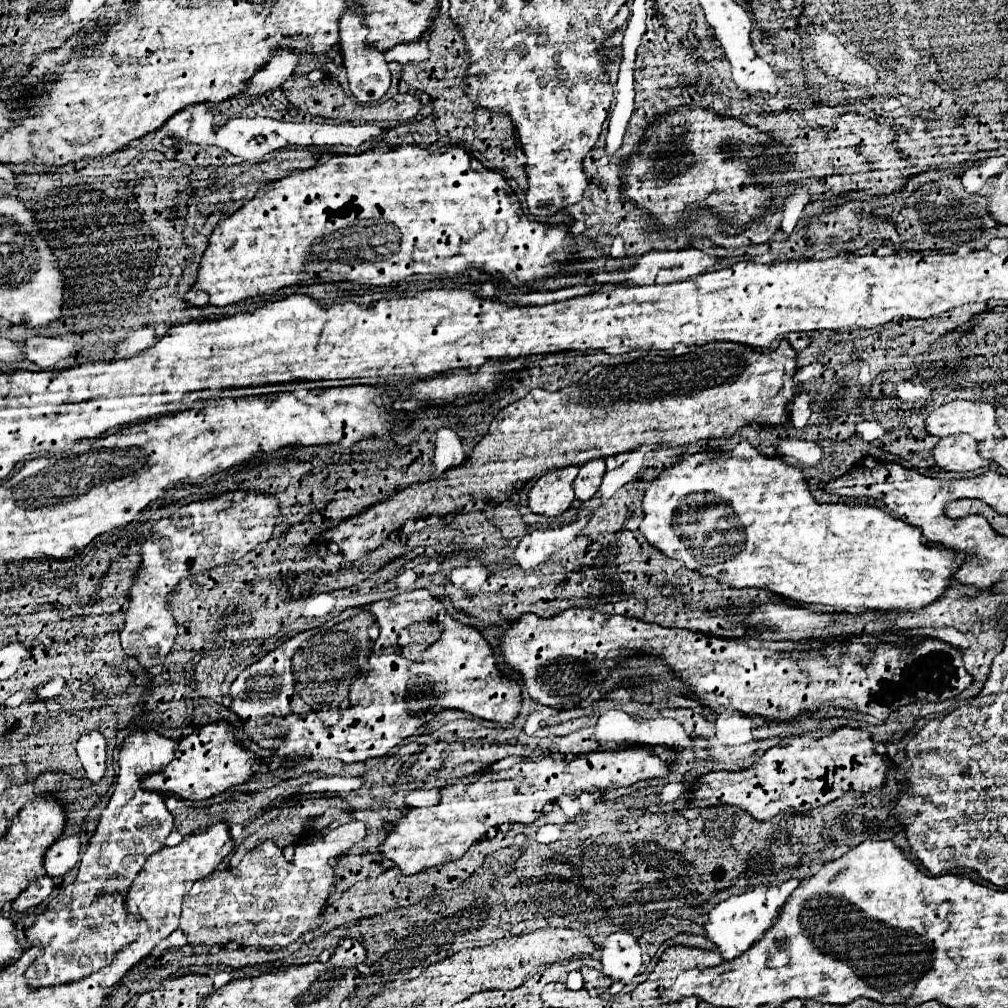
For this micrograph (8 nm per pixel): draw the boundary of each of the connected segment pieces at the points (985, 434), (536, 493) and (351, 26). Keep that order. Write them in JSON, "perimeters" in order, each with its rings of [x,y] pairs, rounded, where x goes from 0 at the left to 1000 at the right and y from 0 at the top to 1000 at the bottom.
{"perimeters":[[[[945,397],[928,405],[920,417],[918,425],[924,433],[945,433],[945,431],[961,431],[967,437],[989,435],[993,425],[987,421],[987,405],[977,399],[963,397]]],[[[557,464],[549,466],[529,478],[525,486],[525,506],[539,512],[555,512],[566,504],[568,494],[568,476],[574,464]]],[[[344,10],[338,18],[340,63],[342,63],[344,77],[346,77],[346,89],[360,103],[378,99],[382,95],[382,91],[386,89],[386,83],[388,83],[388,71],[384,67],[384,62],[380,60],[380,54],[376,50],[370,50],[370,48],[362,46],[362,36],[364,34],[366,34],[366,30],[360,26],[360,16]]]]}

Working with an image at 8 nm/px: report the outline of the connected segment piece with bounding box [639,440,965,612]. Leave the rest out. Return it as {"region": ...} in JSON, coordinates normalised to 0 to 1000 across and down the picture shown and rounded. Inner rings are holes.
{"region":[[[737,437],[735,440],[731,440],[729,446],[693,448],[693,450],[682,452],[676,460],[670,460],[668,464],[662,464],[660,468],[656,468],[640,486],[638,508],[640,508],[640,512],[638,512],[636,520],[634,520],[634,528],[642,534],[642,538],[646,542],[656,546],[660,552],[680,558],[680,562],[684,565],[689,565],[689,567],[693,567],[697,571],[707,571],[715,579],[723,579],[727,583],[761,583],[767,589],[791,595],[793,599],[818,599],[818,601],[826,601],[830,607],[852,607],[852,605],[854,607],[856,605],[900,607],[900,605],[918,603],[918,601],[926,599],[928,595],[932,595],[936,591],[936,587],[939,585],[945,569],[953,563],[953,560],[957,556],[957,550],[953,550],[953,548],[932,544],[932,542],[922,542],[908,522],[898,520],[896,516],[892,516],[892,514],[888,514],[884,510],[878,510],[876,506],[872,506],[868,502],[856,502],[856,500],[811,500],[807,496],[805,488],[803,488],[803,480],[797,474],[795,464],[785,462],[785,460],[777,458],[775,454],[755,452],[743,440],[743,437]]]}

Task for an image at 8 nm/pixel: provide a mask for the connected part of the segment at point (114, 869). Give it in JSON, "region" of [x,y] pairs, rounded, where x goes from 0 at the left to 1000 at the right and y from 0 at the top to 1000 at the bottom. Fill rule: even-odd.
{"region":[[[140,722],[124,732],[116,754],[118,768],[114,772],[112,790],[100,808],[78,861],[78,869],[90,869],[96,873],[76,873],[68,877],[64,881],[64,889],[57,889],[47,899],[57,903],[45,903],[39,907],[37,915],[25,923],[31,937],[45,940],[45,946],[27,962],[27,970],[33,978],[59,978],[80,972],[106,958],[116,942],[136,931],[136,913],[124,903],[122,891],[130,869],[140,865],[144,853],[162,841],[164,831],[172,823],[172,810],[164,802],[160,788],[142,784],[140,772],[166,760],[172,746],[174,736],[158,730],[154,724]],[[128,861],[132,867],[128,867]]]}

